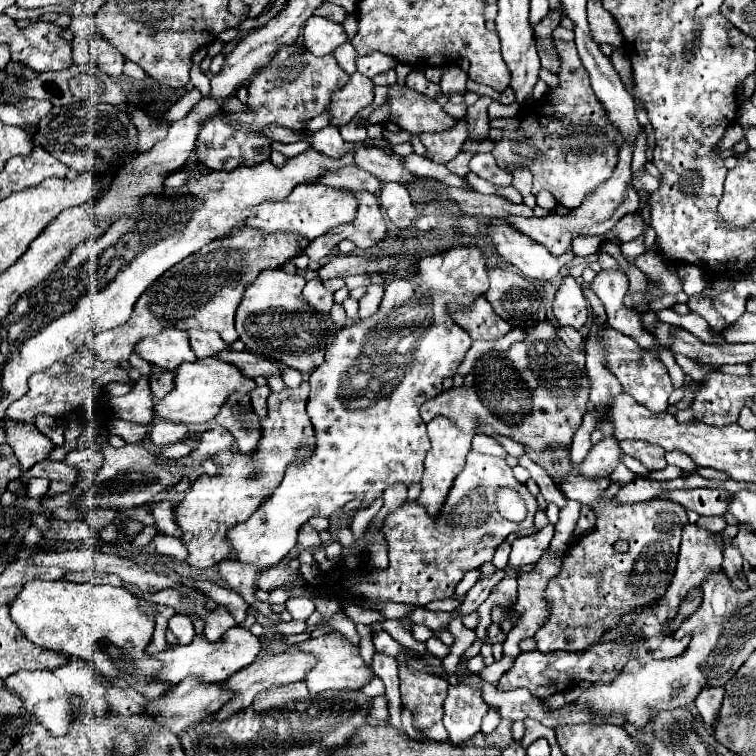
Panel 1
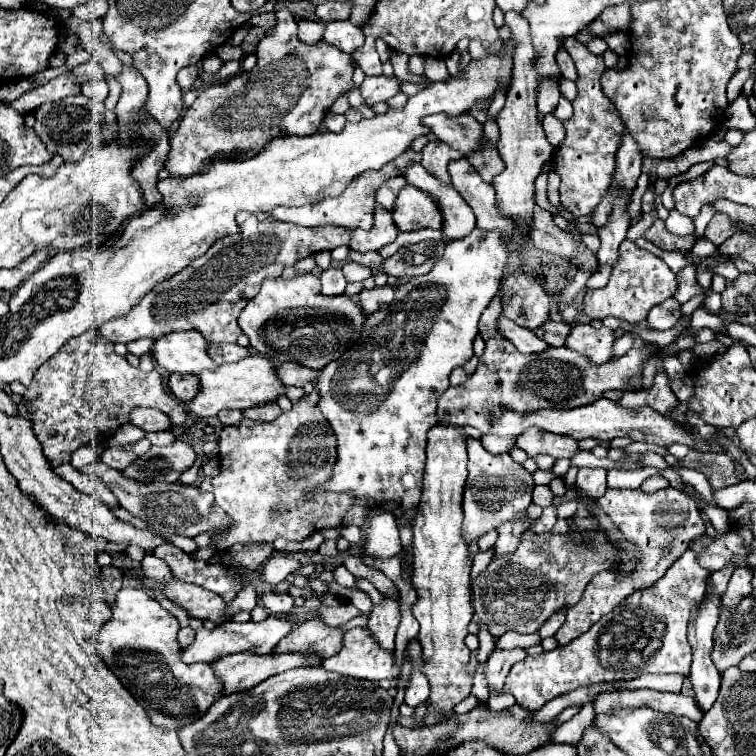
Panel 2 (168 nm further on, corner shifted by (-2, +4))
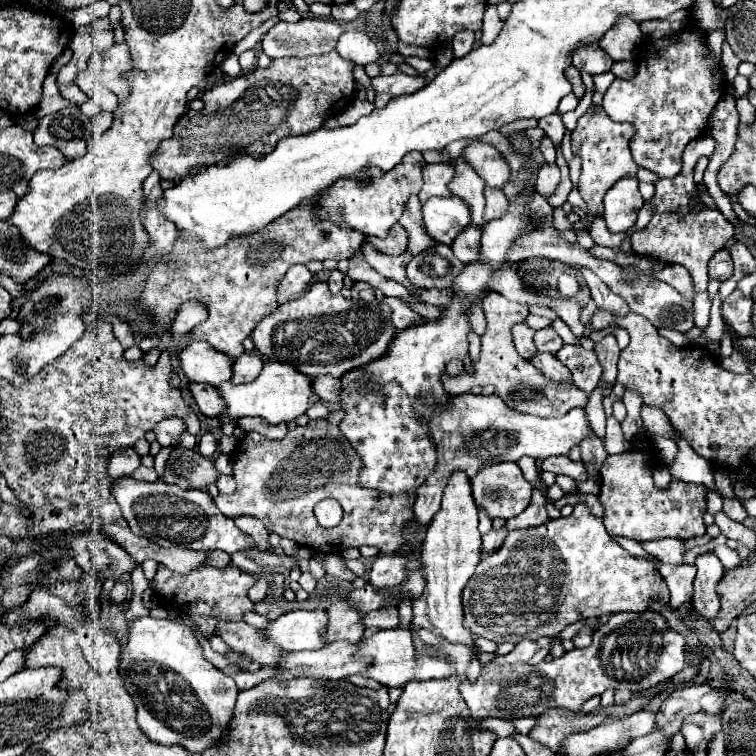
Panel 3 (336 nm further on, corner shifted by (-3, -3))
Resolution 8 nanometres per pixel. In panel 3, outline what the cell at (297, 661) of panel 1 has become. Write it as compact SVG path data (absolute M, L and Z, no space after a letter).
M338 600L328 608L328 628L326 628L326 642L334 640L348 640L348 642L360 642L366 626L362 624L362 612L356 610L346 600Z

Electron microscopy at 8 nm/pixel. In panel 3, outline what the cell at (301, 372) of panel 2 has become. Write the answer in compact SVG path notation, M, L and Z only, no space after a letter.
M320 376L314 380L314 390L322 402L340 404L340 390L342 390L340 380L336 380L332 376Z

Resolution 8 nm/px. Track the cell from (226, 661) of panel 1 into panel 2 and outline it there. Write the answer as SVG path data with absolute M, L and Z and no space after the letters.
M267 617L261 623L237 623L237 621L227 621L223 625L217 625L215 629L207 629L207 627L199 627L195 641L185 647L181 651L181 659L183 663L213 663L223 655L231 655L231 653L241 653L241 651L251 651L251 653L271 653L275 643L279 643L279 639L283 639L289 631L293 629L293 625L285 619L277 619L277 617Z

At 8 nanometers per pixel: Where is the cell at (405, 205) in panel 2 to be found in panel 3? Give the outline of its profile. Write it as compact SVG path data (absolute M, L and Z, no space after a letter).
M450 196L450 198L430 198L422 206L426 232L442 244L452 244L454 238L470 226L470 208L464 200Z

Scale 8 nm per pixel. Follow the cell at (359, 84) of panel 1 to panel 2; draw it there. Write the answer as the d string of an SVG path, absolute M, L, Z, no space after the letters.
M365 77L365 81L359 85L361 97L365 99L367 107L373 107L379 101L387 101L389 97L399 93L399 79L397 77Z

